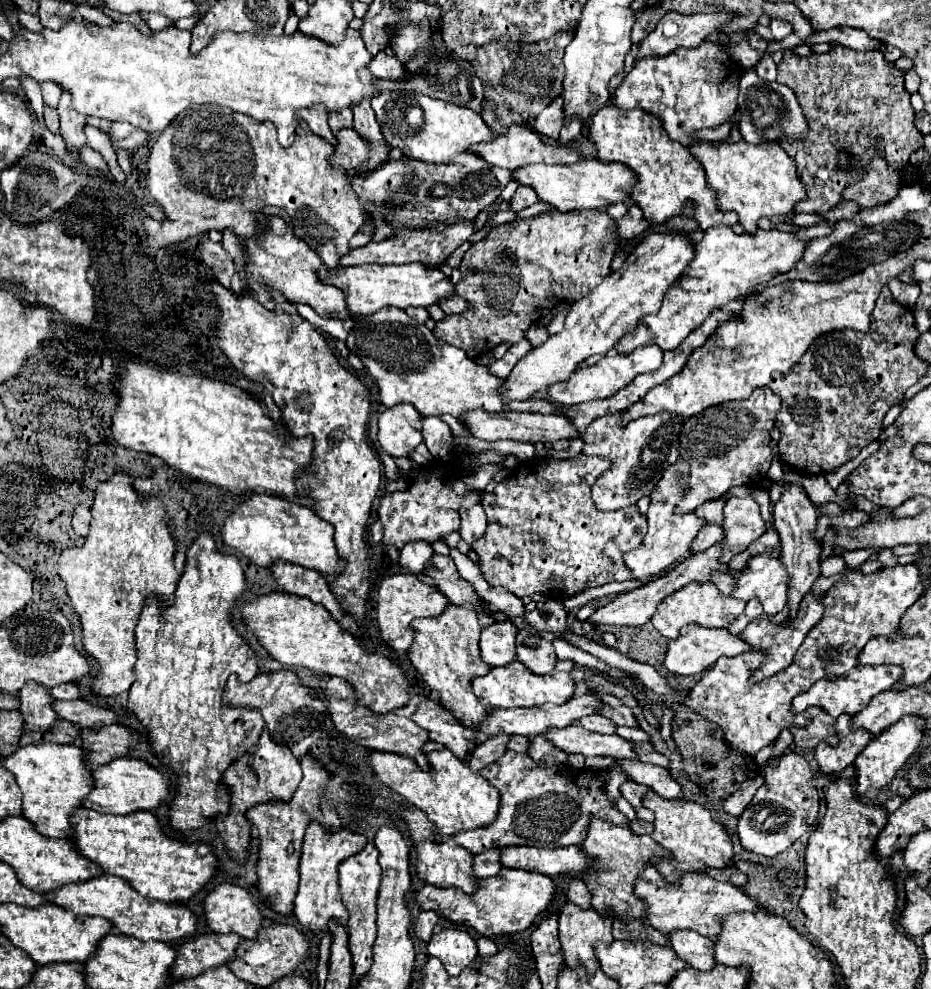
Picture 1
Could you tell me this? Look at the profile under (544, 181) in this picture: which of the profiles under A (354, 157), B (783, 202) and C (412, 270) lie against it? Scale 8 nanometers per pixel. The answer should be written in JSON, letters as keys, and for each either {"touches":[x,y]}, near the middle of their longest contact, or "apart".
{"A":"apart","B":"apart","C":"apart"}

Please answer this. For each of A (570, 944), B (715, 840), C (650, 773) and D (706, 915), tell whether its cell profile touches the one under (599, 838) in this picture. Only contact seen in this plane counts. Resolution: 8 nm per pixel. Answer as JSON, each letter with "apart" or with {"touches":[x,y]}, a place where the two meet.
{"A":{"touches":[599,912]},"B":{"touches":[660,845]},"C":"apart","D":{"touches":[637,895]}}

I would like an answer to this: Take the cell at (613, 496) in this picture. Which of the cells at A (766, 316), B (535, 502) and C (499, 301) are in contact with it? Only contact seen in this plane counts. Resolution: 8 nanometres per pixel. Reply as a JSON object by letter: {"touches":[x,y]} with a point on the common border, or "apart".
{"A":{"touches":[647,415]},"B":{"touches":[594,482]},"C":"apart"}

